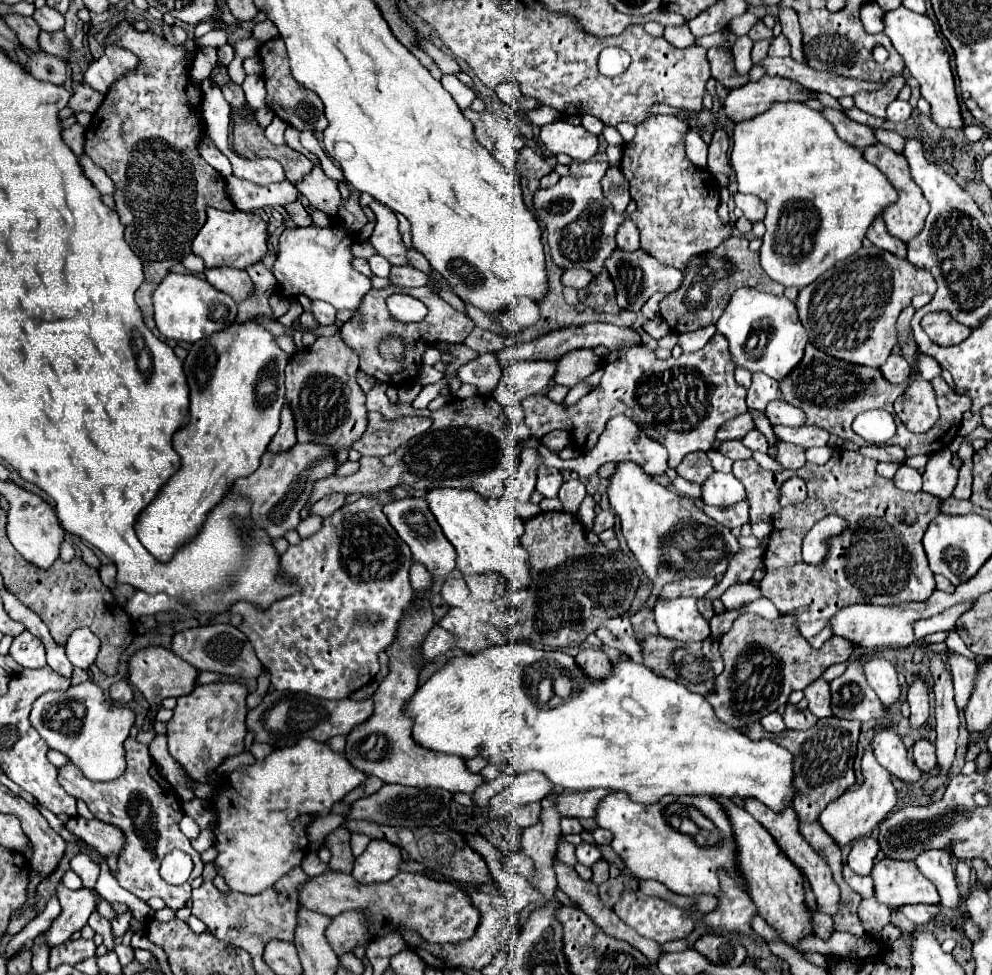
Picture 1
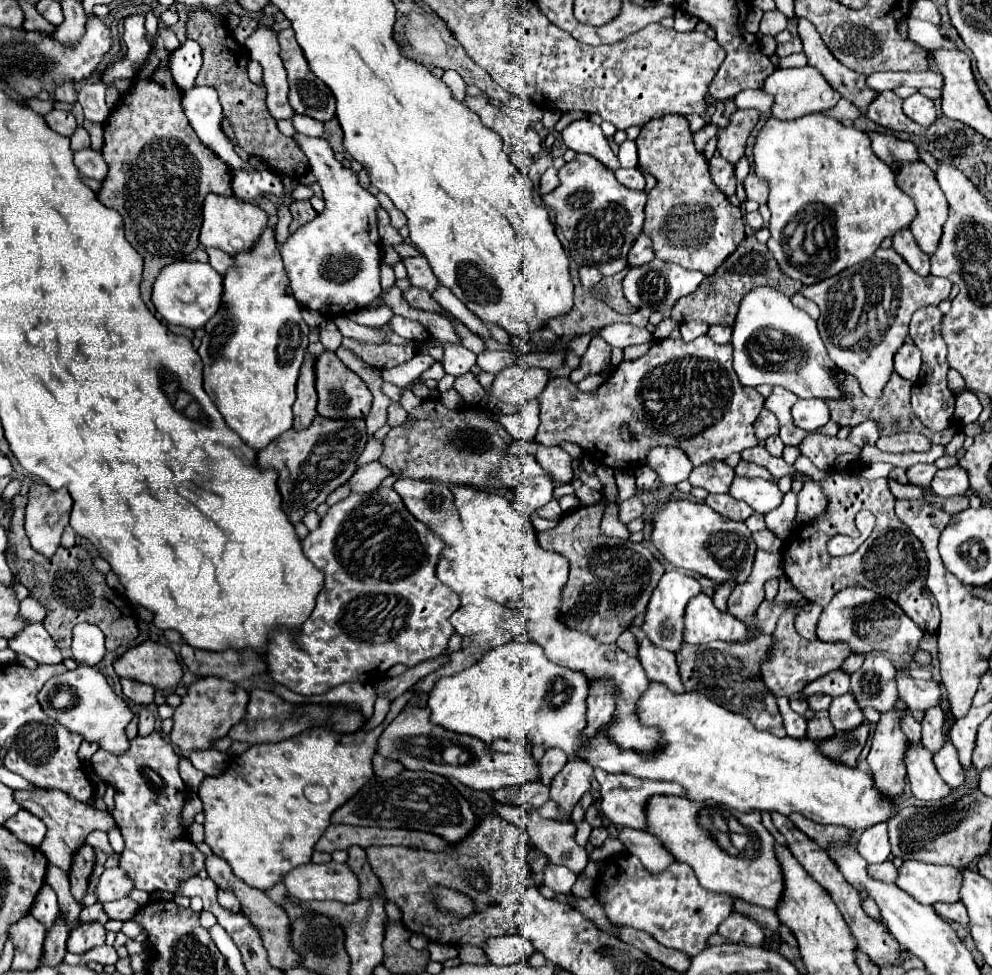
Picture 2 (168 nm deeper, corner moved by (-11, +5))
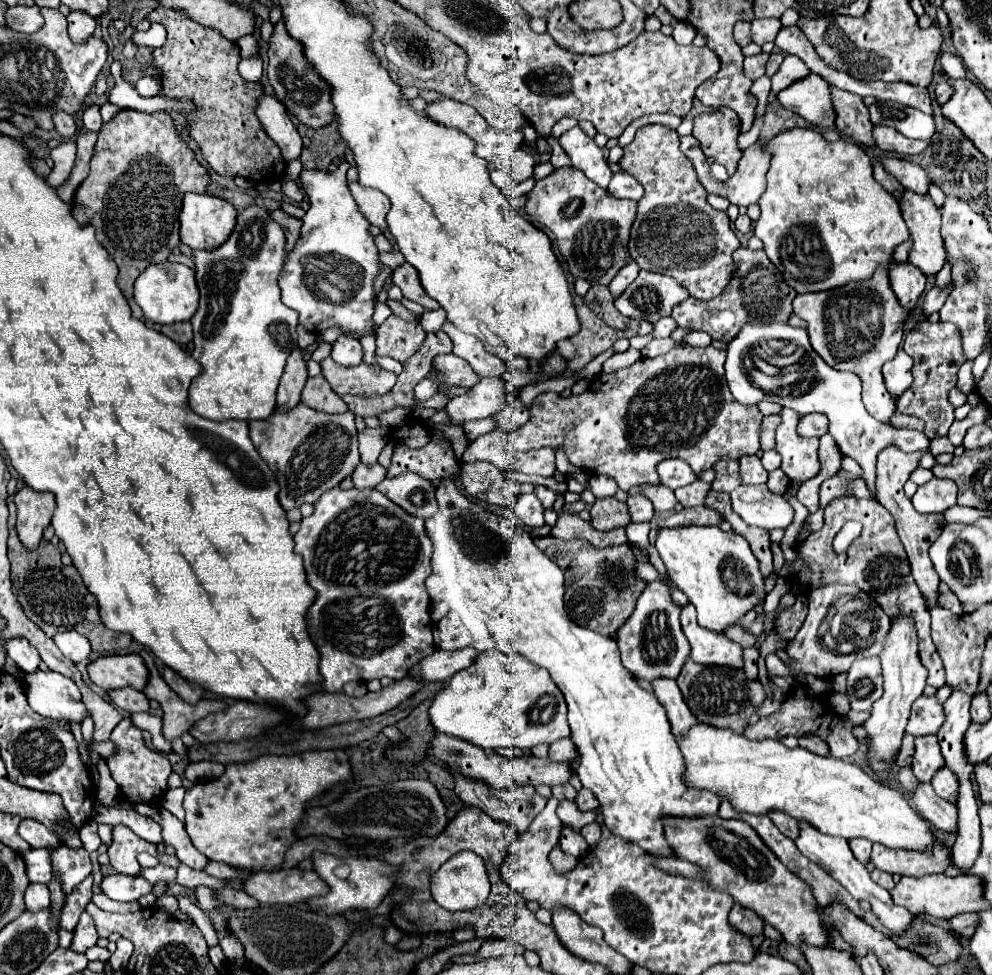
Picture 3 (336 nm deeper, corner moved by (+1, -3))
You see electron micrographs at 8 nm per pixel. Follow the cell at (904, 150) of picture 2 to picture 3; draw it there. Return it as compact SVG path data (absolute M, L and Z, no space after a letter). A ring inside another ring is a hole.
M875 157L875 161L879 161L885 167L885 171L891 173L907 189L915 193L927 193L929 177L925 169L919 167L917 163L907 159L897 159L897 157Z

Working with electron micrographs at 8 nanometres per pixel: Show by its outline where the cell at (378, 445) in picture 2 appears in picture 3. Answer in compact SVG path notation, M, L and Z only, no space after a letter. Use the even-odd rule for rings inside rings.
M365 427L365 431L359 433L359 453L361 453L361 463L363 465L375 465L377 457L383 449L383 445L387 443L387 427L377 427L377 429L369 429Z

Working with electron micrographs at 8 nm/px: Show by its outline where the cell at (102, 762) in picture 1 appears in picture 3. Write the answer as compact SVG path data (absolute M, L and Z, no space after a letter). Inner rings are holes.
M35 671L25 679L29 707L53 721L83 723L89 715L83 705L83 695L73 679L55 671Z

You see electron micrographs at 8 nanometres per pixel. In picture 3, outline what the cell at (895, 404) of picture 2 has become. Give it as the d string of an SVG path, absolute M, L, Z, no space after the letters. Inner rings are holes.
M895 409L893 417L891 417L891 425L895 425L895 427L899 428L923 431L925 423L917 417L903 415L903 413L899 413L899 409Z

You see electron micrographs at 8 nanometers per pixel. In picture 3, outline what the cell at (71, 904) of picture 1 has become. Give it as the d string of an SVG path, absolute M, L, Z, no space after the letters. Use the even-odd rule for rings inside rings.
M105 875L101 881L101 891L113 899L113 901L137 901L139 897L153 891L151 883L139 875L139 877L127 877L127 875Z

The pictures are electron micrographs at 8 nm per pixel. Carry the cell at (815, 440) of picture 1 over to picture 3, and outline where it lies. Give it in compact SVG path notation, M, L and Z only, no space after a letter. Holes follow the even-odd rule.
M787 407L779 413L781 423L775 431L775 449L781 455L781 469L791 481L807 481L819 471L819 459L817 459L817 447L819 439L815 437L799 437L795 431L795 425L799 421L799 415Z

